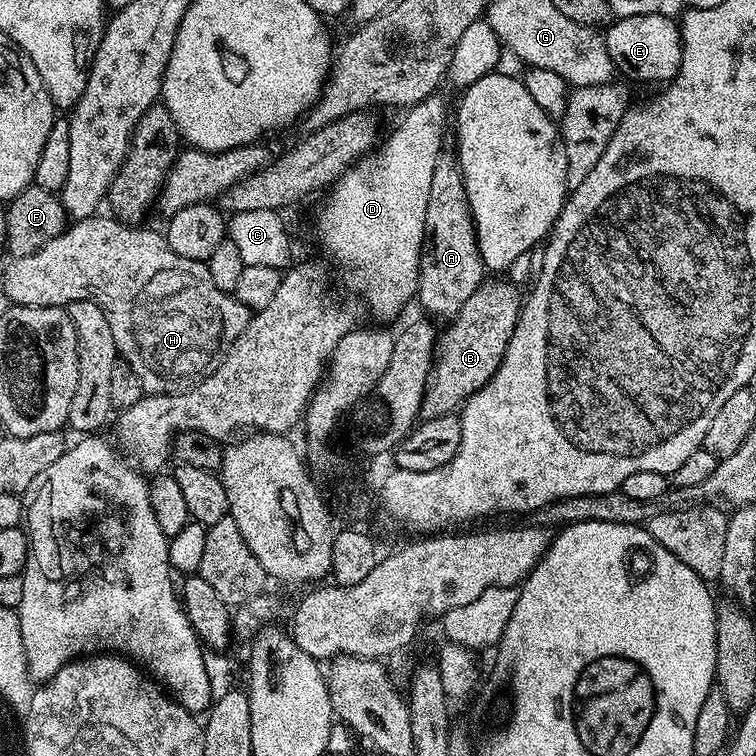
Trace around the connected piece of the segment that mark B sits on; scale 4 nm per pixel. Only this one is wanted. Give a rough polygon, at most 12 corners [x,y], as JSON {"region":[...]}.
{"region":[[485,279],[439,337],[420,420],[455,413],[498,370],[522,307]]}

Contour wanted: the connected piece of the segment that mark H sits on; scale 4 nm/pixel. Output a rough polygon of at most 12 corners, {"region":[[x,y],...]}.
{"region":[[108,214],[9,259],[16,306],[102,306],[145,393],[191,388],[250,310]]}

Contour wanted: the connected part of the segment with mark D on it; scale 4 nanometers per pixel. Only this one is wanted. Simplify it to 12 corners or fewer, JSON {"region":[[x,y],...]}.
{"region":[[444,100],[335,180],[321,246],[380,322],[417,295]]}

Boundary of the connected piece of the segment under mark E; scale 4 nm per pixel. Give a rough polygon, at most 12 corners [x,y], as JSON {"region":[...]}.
{"region":[[670,16],[613,19],[603,33],[617,73],[671,82],[684,38]]}

